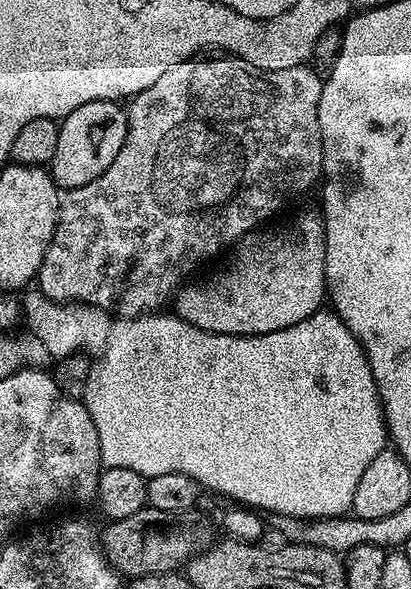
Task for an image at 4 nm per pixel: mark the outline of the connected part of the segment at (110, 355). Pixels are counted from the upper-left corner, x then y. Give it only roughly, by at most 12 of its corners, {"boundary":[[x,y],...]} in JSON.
{"boundary":[[23,298],[100,460],[323,519],[389,444],[334,311],[253,337]]}

